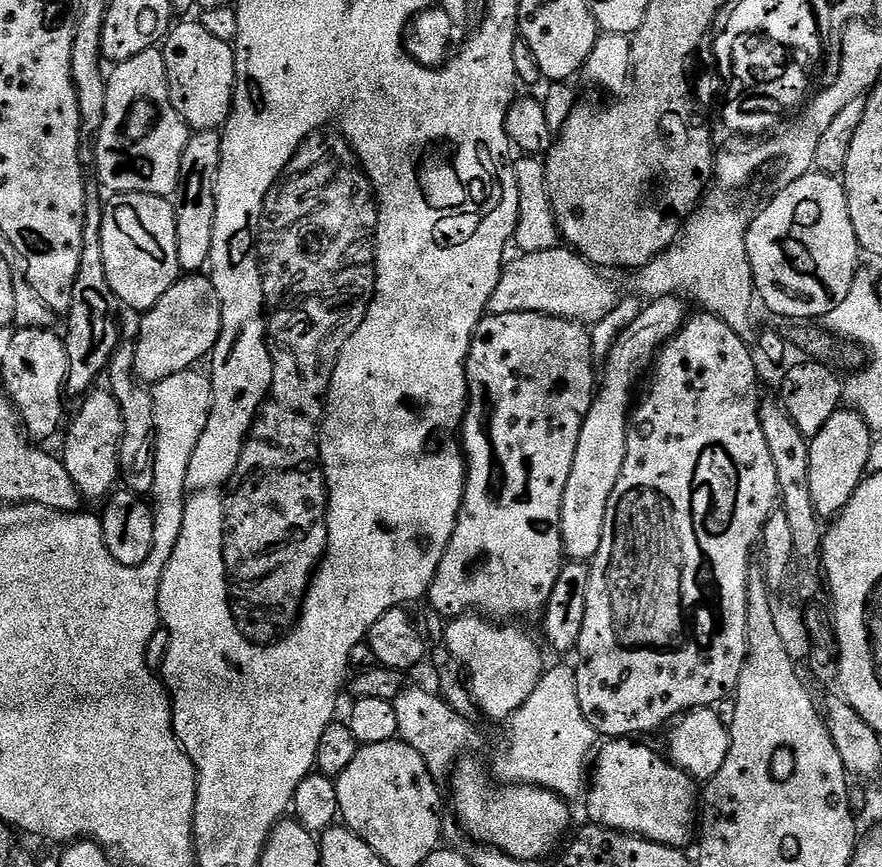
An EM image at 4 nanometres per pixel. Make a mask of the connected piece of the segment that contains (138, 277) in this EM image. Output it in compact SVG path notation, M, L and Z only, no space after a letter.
M137 192L113 195L104 205L102 261L110 289L126 309L149 312L182 275L176 241L176 210L171 199Z

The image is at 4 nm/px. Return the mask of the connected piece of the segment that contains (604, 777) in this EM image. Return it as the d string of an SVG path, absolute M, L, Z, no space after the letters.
M612 738L607 741L608 744L599 749L599 752L594 758L594 767L590 772L590 783L586 789L586 801L588 800L588 816L593 825L602 828L612 828L615 832L627 832L629 836L641 836L643 840L653 840L659 844L665 844L671 848L678 848L681 850L687 849L687 844L697 839L698 836L698 813L702 808L702 792L698 787L697 781L689 776L687 772L680 769L679 766L673 764L667 755L655 752L652 748L647 748L644 744L639 744L641 741L636 738Z

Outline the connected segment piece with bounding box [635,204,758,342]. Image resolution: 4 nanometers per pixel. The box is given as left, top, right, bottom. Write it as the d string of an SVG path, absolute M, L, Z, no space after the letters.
M720 204L701 207L692 213L680 239L635 273L635 291L641 297L648 296L644 298L693 296L701 309L722 318L734 334L755 341L758 327L752 317L752 299L755 301L758 293L752 283L752 267L746 250L749 223L749 217L744 217L740 208L723 208Z

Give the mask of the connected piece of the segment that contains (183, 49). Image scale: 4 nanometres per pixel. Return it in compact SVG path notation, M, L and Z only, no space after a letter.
M192 22L192 24L179 24L180 23L177 23L162 41L162 51L164 53L164 61L166 62L166 78L168 79L168 89L170 90L170 102L174 106L174 110L178 110L178 114L188 124L189 129L195 130L196 132L214 132L223 129L224 123L228 121L228 115L232 113L232 99L236 93L235 47L231 44L220 41L219 38L214 38L214 34L210 34L198 22Z

